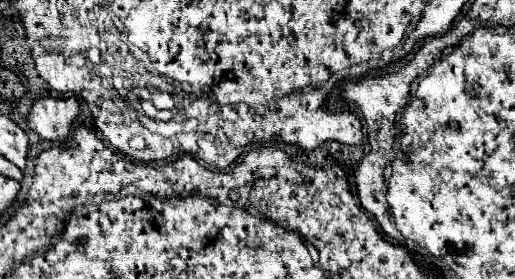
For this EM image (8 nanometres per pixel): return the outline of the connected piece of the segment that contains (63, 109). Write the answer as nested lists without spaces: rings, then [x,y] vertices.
[[[44,97],[34,103],[28,113],[28,127],[46,141],[64,141],[70,135],[72,123],[80,115],[76,97],[54,99]]]

